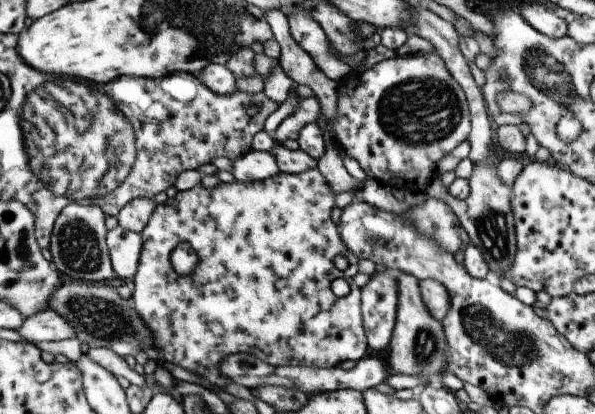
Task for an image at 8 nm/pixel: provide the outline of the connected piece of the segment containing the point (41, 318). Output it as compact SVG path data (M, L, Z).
M47 309L23 321L21 328L16 330L23 341L39 344L39 342L55 342L75 339L77 332L65 316L59 316L55 310Z

